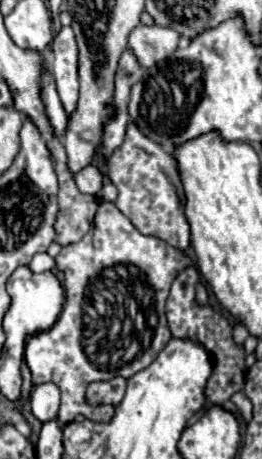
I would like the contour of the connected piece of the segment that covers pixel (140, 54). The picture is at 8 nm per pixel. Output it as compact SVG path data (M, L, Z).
M137 26L129 34L129 50L133 50L141 68L151 68L175 52L179 38L181 36L173 28Z

